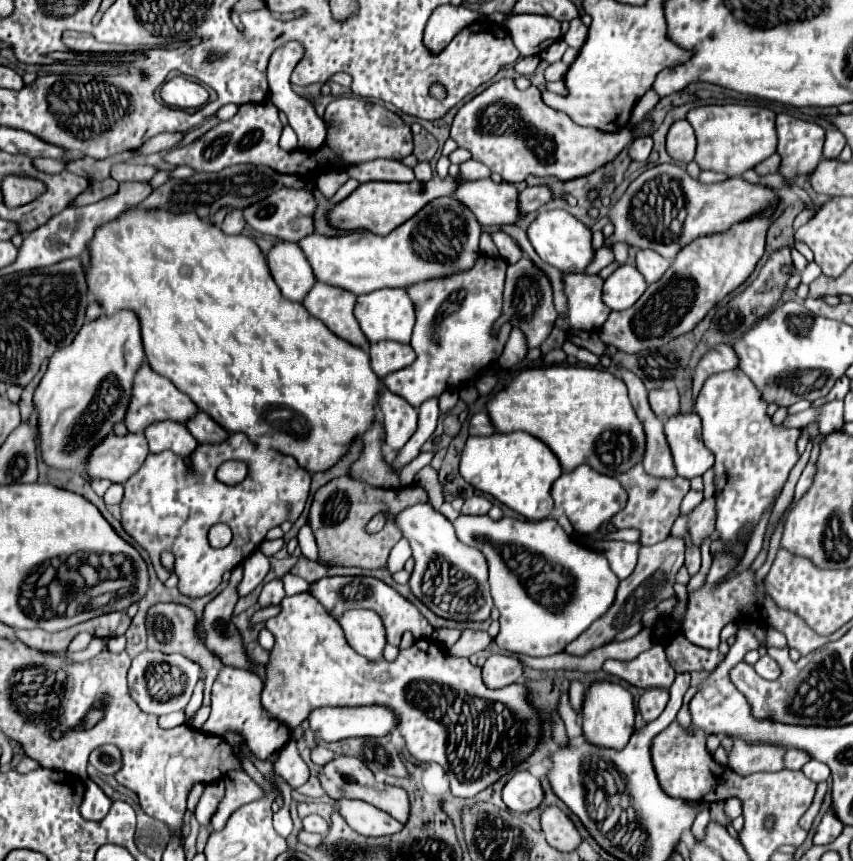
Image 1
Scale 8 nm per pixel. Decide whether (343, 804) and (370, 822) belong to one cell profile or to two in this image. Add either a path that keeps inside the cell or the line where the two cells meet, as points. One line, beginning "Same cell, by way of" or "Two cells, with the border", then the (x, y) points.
Same cell, by way of (359, 811)

